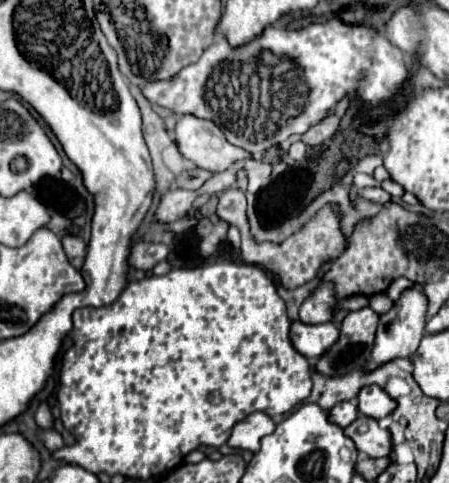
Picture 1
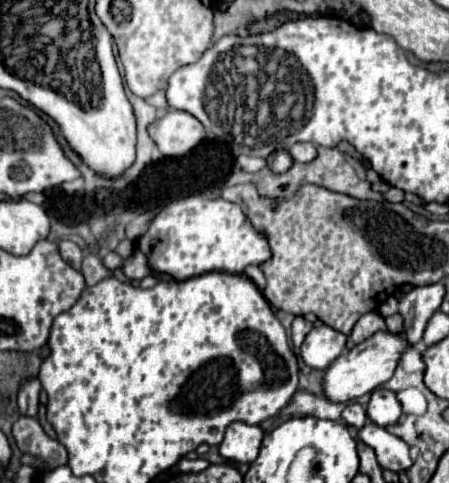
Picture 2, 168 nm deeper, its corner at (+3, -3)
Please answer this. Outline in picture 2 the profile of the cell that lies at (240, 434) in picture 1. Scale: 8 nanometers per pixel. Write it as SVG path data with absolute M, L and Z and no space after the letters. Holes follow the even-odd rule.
M242 421L230 423L226 437L220 443L220 455L238 463L252 463L258 457L264 431L260 425L248 425Z

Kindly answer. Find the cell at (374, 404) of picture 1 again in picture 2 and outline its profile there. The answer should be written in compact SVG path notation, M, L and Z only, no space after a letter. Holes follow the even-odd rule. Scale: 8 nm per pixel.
M376 389L368 401L366 415L372 423L380 427L394 425L402 415L402 407L400 407L400 401L396 399L396 393L386 389Z

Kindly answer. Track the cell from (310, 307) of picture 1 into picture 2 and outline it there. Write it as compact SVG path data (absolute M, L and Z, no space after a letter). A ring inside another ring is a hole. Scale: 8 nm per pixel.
M298 315L294 319L294 323L292 323L292 343L294 343L294 347L300 347L302 345L304 337L308 335L310 329L312 329L312 323L306 321L302 315Z

